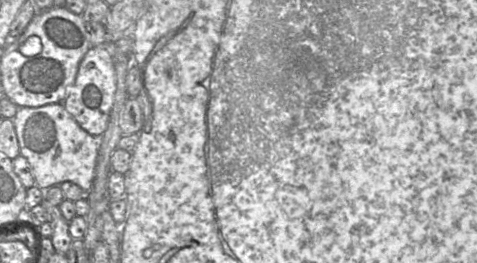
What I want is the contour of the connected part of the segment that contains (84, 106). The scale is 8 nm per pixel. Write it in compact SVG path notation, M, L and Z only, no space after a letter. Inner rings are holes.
M91 46L83 56L74 84L62 104L79 126L99 138L107 129L116 92L115 60L107 46Z

